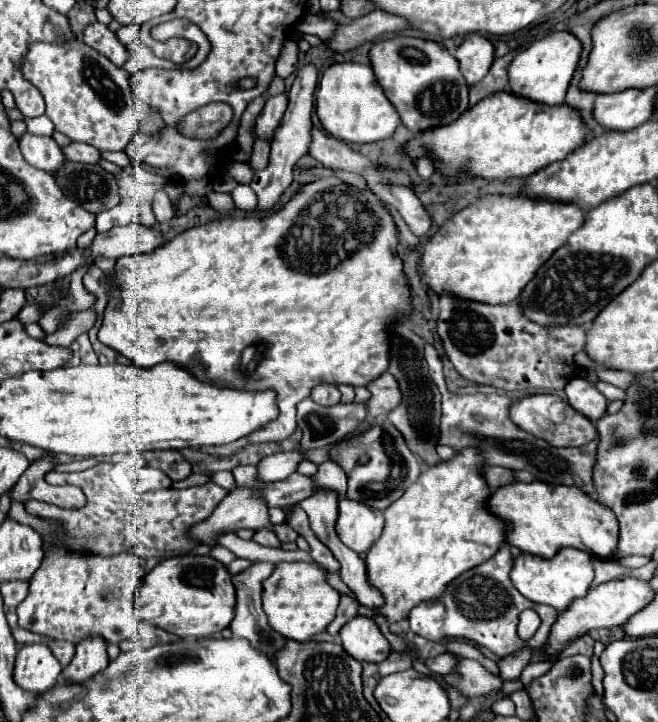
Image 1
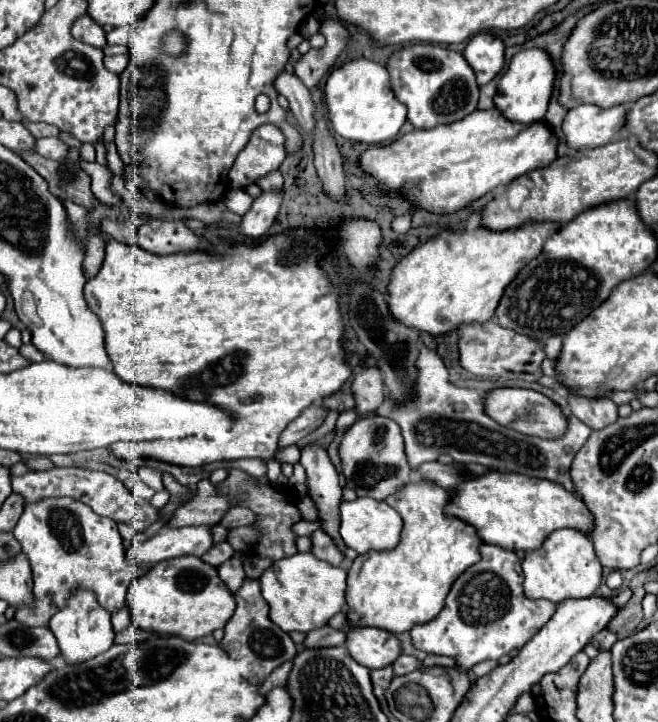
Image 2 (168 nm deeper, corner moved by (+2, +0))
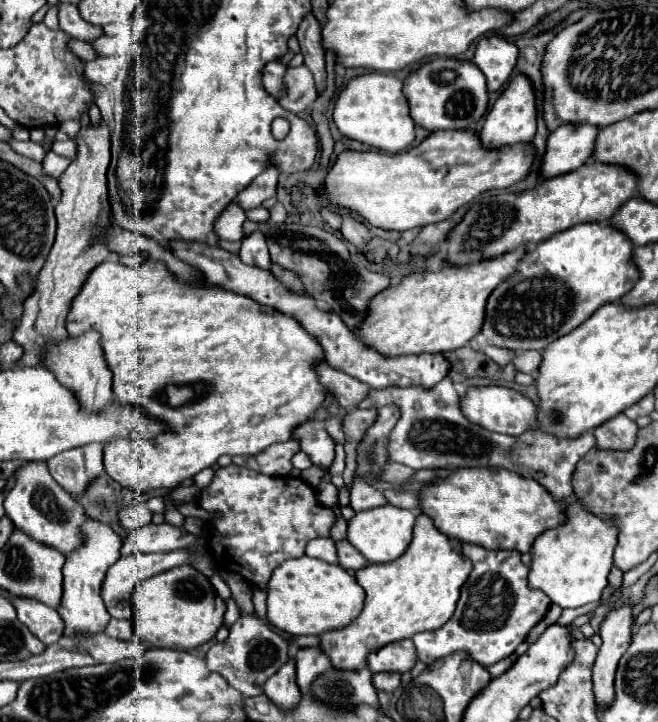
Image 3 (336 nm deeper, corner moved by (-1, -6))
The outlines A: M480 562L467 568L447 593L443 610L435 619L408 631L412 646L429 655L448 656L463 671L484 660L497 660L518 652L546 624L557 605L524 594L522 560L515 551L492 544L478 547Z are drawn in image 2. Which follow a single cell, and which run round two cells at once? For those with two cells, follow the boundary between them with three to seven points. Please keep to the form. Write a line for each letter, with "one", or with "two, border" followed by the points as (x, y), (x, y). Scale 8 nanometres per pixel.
A: one

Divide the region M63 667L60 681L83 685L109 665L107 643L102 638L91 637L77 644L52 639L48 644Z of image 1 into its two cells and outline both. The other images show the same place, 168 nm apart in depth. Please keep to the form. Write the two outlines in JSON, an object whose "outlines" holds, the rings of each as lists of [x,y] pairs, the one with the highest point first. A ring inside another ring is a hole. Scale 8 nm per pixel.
{"outlines":[[[[91,637],[89,639],[83,639],[76,644],[75,657],[71,660],[71,663],[63,667],[62,674],[60,674],[60,681],[68,684],[83,685],[90,678],[94,678],[99,672],[103,672],[109,665],[107,654],[107,643],[102,641],[102,638]]],[[[52,639],[48,645],[62,667],[68,666],[73,657],[75,657],[76,644],[64,640]]]]}

